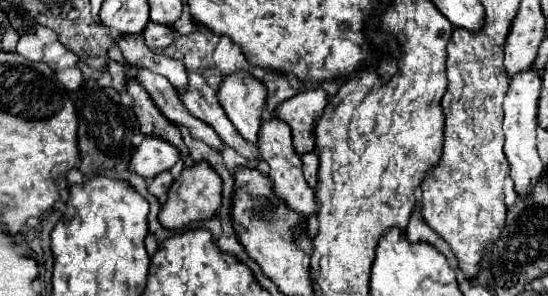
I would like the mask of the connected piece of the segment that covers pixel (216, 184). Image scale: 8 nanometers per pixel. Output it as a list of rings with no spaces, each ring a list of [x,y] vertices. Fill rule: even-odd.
[[[201,161],[201,165],[195,163],[191,167],[185,167],[181,175],[173,181],[167,193],[167,201],[161,207],[159,223],[167,229],[181,229],[187,227],[191,221],[203,221],[213,217],[219,207],[221,207],[221,177],[217,177],[217,173],[213,173],[213,169],[209,169],[209,165]]]

